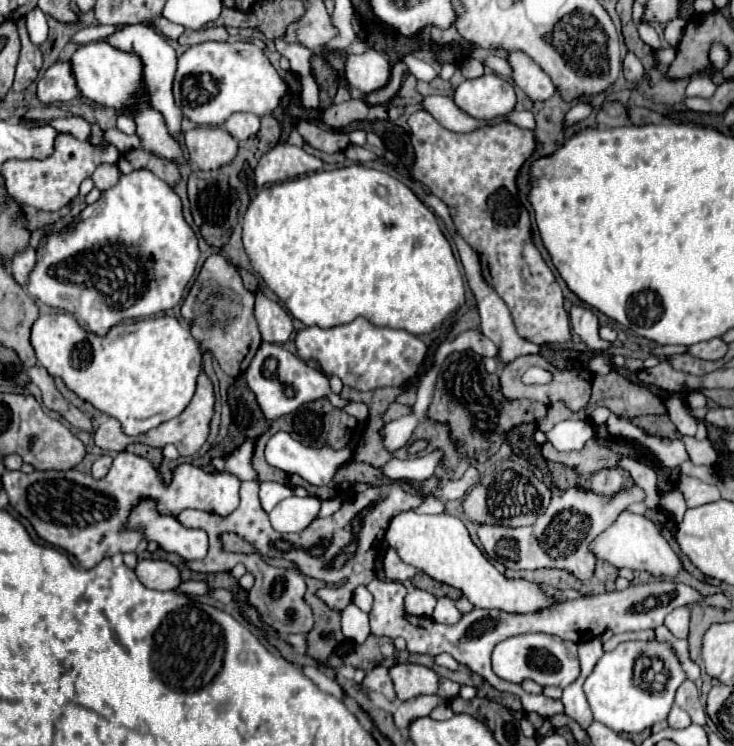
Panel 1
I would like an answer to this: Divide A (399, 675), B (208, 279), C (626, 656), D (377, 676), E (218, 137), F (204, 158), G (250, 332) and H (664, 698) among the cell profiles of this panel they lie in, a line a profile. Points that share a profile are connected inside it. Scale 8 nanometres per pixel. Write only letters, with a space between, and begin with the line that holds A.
A
B G
C H
D
E F

